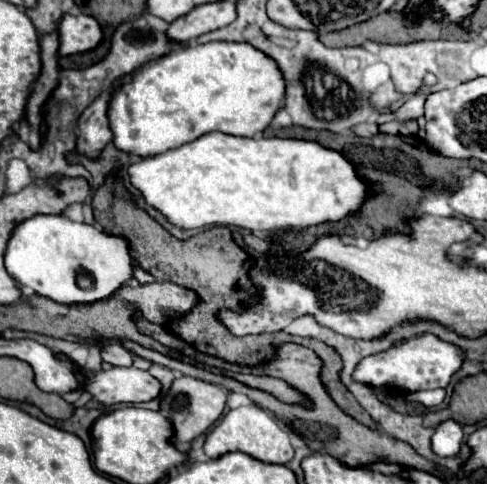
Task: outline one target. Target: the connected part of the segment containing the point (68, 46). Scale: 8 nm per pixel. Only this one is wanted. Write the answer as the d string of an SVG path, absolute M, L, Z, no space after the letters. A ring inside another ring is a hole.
M65 15L59 23L59 55L75 55L95 49L103 41L101 25L89 15Z

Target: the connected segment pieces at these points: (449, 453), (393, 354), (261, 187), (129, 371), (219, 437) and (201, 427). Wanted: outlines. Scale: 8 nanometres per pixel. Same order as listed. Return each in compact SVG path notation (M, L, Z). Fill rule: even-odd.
M447 419L441 425L437 425L435 435L431 439L431 445L433 445L435 455L439 455L439 457L453 457L453 455L459 453L461 441L463 441L461 425L457 421L453 421L453 419Z
M425 335L419 339L411 339L403 345L397 345L387 353L365 357L361 361L359 369L353 373L353 379L363 383L363 377L365 377L365 381L375 387L397 389L401 393L413 393L413 391L433 389L431 385L447 385L451 375L459 369L461 359L463 357L457 347L443 343L433 335Z
M207 133L191 143L185 143L183 147L133 163L127 173L131 183L143 195L145 203L159 209L181 229L203 225L235 225L249 231L301 231L321 223L343 221L349 215L359 215L363 203L371 197L371 183L359 177L351 161L347 161L335 149L303 139Z
M111 367L89 379L87 389L103 405L145 403L161 395L161 383L149 373L135 367Z
M247 405L247 407L237 407L237 409L227 411L221 417L221 421L215 425L215 429L207 435L203 449L209 459L219 459L225 453L243 451L259 461L281 463L281 465L289 463L295 453L289 433L277 423L277 419L273 419L265 409L261 409L257 405Z
M193 377L175 379L173 385L171 385L171 391L161 397L163 409L167 413L171 413L171 421L173 421L173 427L175 427L173 443L177 443L177 445L179 443L191 443L197 435L205 433L223 415L225 401L227 401L227 391L219 385L205 383L205 381L193 379Z

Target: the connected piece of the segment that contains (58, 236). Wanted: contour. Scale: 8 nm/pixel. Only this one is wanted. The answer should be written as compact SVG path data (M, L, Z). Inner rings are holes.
M35 215L19 227L15 227L5 255L5 267L11 271L11 277L25 287L31 287L35 293L49 297L65 305L89 305L103 299L109 299L119 291L127 281L133 279L133 267L137 261L131 255L129 241L119 235L109 235L95 225L69 221L65 215Z

